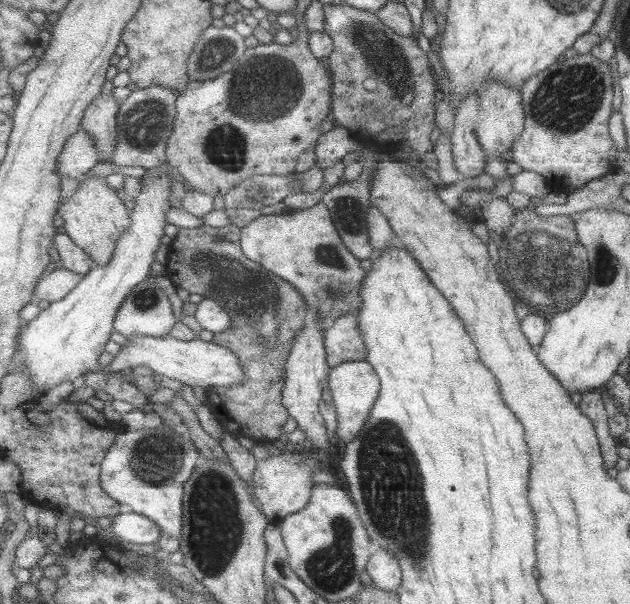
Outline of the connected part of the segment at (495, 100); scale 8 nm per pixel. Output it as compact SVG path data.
M486 83L480 89L474 89L459 105L456 126L451 143L454 167L460 177L479 177L488 167L488 158L492 155L507 156L514 141L524 131L525 109L522 96L517 89L505 87L500 83Z

